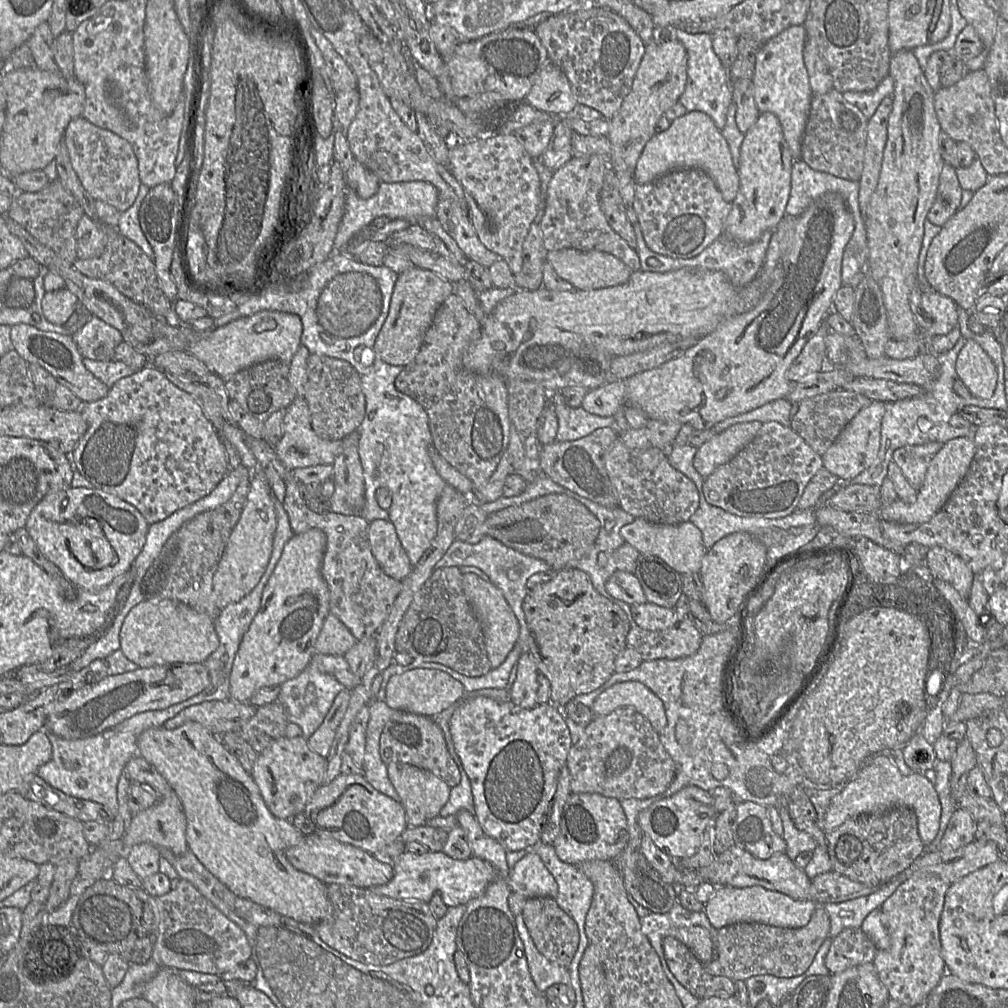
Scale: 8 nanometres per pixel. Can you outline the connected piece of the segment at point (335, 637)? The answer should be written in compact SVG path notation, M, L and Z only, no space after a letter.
M329 614L315 642L317 654L343 656L358 641L351 631L334 615Z

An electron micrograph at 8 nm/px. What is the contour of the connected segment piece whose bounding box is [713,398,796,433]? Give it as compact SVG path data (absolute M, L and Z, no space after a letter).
M785 398L777 399L756 409L727 418L717 423L713 429L716 433L721 433L735 424L752 421L759 421L762 424L776 421L784 426L789 426L794 406L796 404L791 403Z

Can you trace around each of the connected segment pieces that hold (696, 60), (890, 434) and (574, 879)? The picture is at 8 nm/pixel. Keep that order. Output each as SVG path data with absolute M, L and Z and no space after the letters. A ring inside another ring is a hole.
M668 27L666 37L663 38L680 42L687 52L687 80L679 102L687 112L700 111L707 114L716 127L723 130L729 106L733 103L732 81L729 71L713 50L711 34L691 34L677 27Z
M959 309L957 326L964 338L961 337L953 348L937 357L939 361L939 375L937 380L930 388L924 389L921 395L887 403L887 410L882 419L881 441L876 458L867 469L853 479L849 481L839 481L839 487L841 485L865 484L875 486L879 489L884 479L887 478L888 465L893 461L893 452L898 448L922 445L933 441L944 444L945 442L957 437L969 437L972 439L977 426L970 423L969 427L960 427L952 426L949 423L951 417L955 415L962 417L959 414L959 411L965 406L1007 410L1002 345L998 342L991 330L984 331L981 334L976 334L969 329L968 322L969 313L967 313L965 309ZM966 339L974 340L980 345L980 347L991 358L998 372L998 383L992 397L989 399L982 399L973 395L970 395L968 398L963 398L954 392L953 385L957 379L955 369L956 360Z
M538 841L530 850L536 852L558 884L555 897L558 905L576 922L579 932L585 932L587 913L593 901L594 884L578 865L560 860L553 844Z

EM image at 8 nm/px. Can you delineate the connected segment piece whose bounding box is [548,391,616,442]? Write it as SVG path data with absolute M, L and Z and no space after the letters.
M562 391L549 393L548 402L552 402L558 419L555 441L573 441L591 434L599 428L613 428L615 416L601 417L588 413L583 408L573 408L566 404Z

